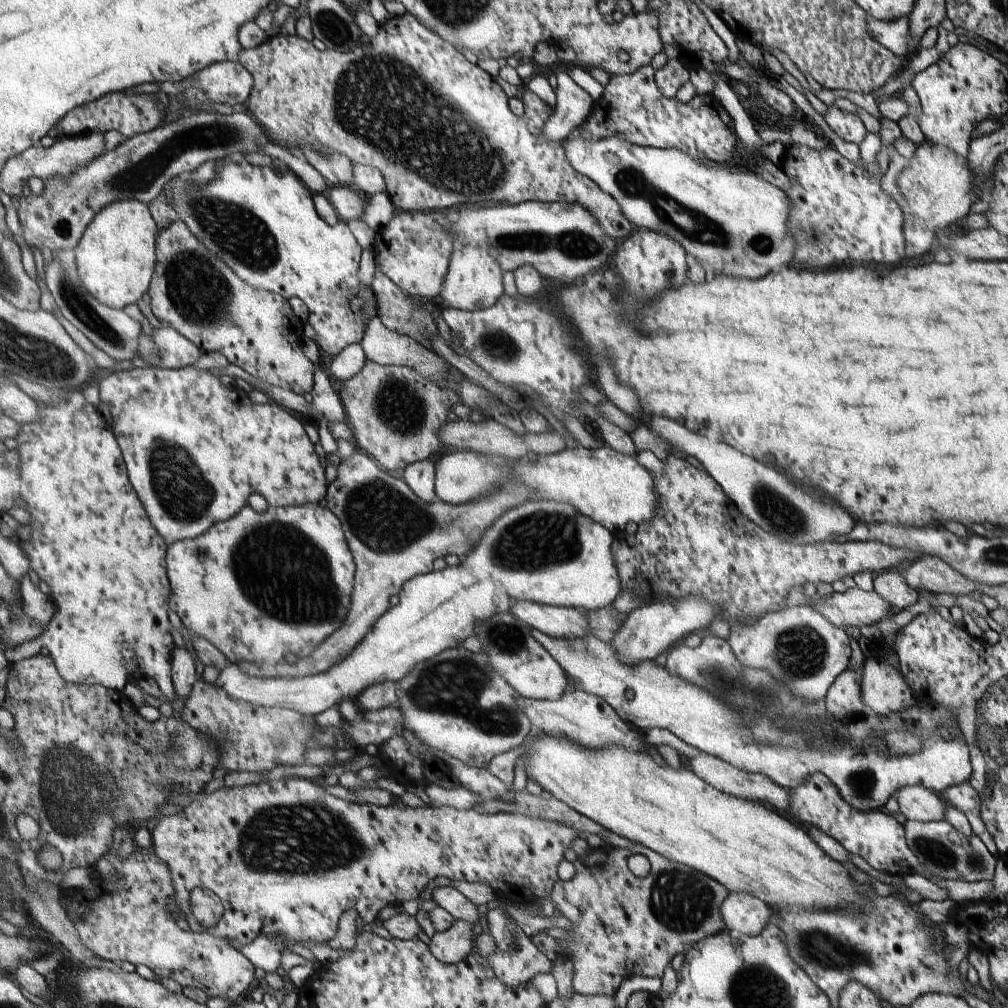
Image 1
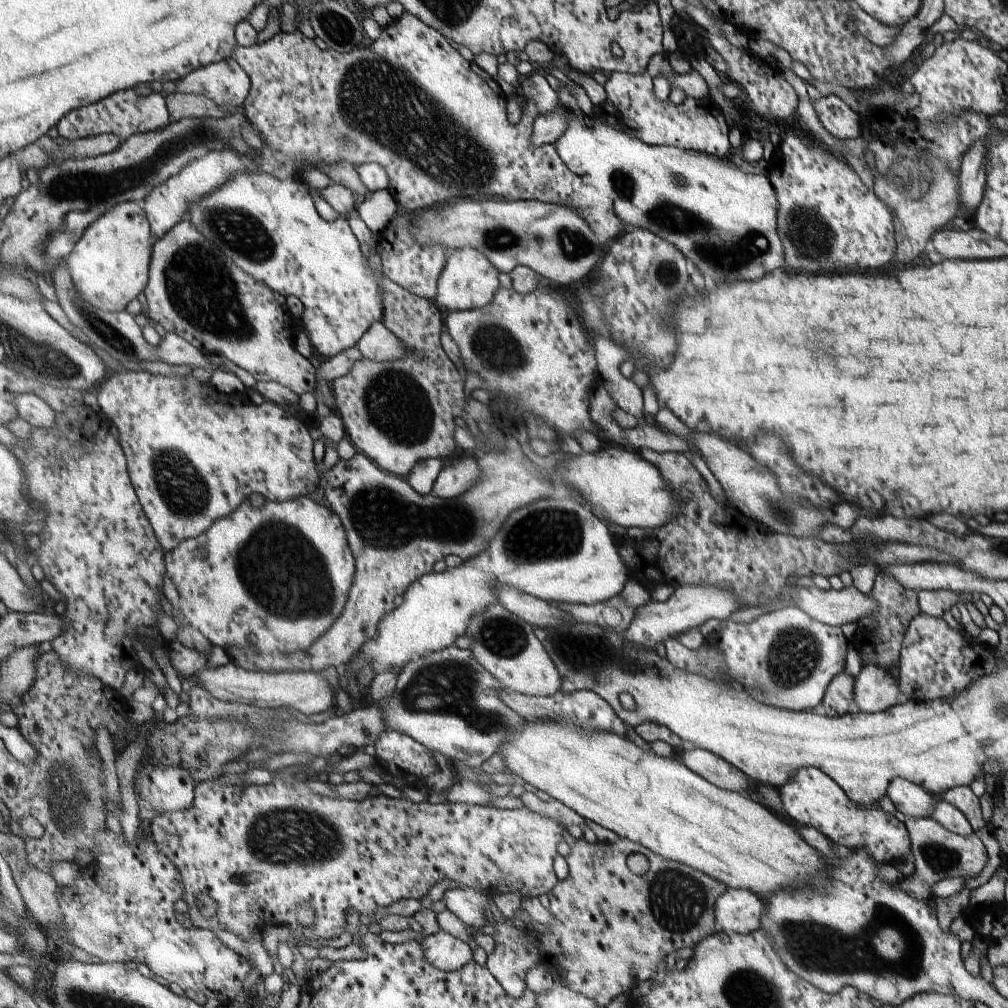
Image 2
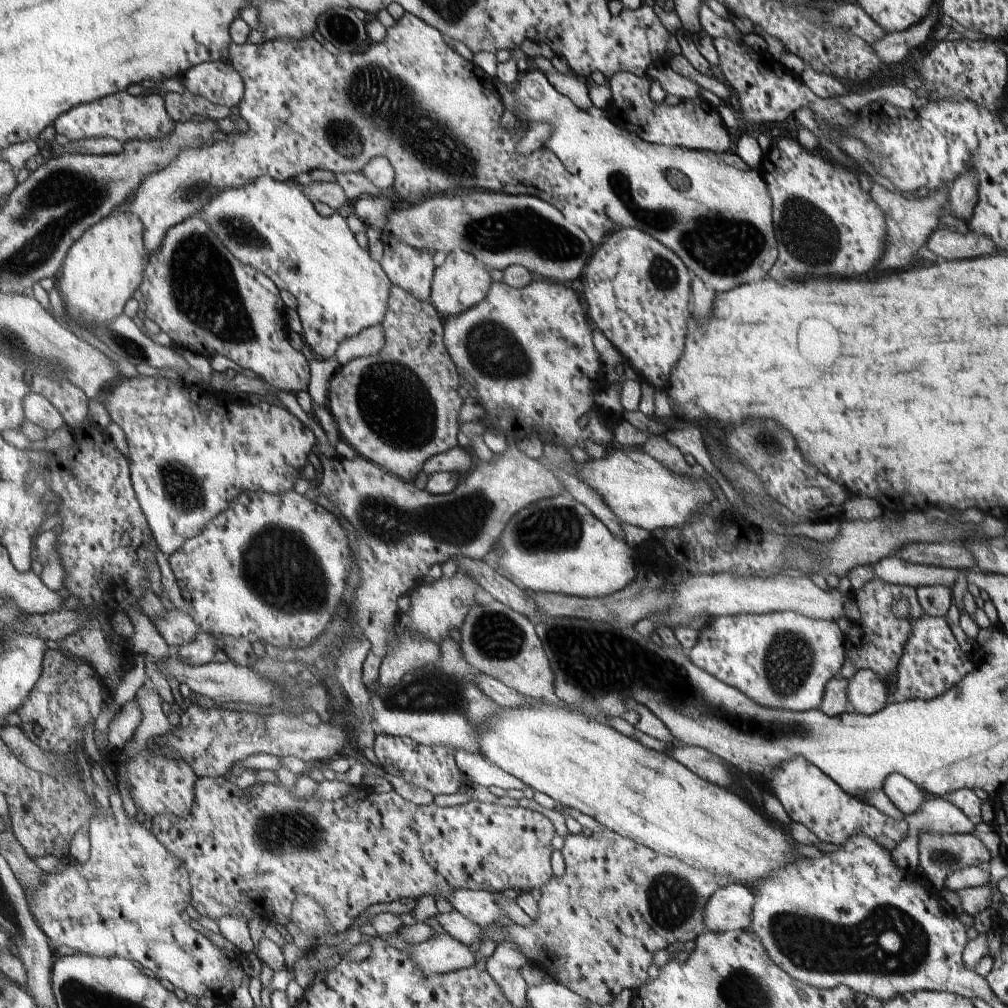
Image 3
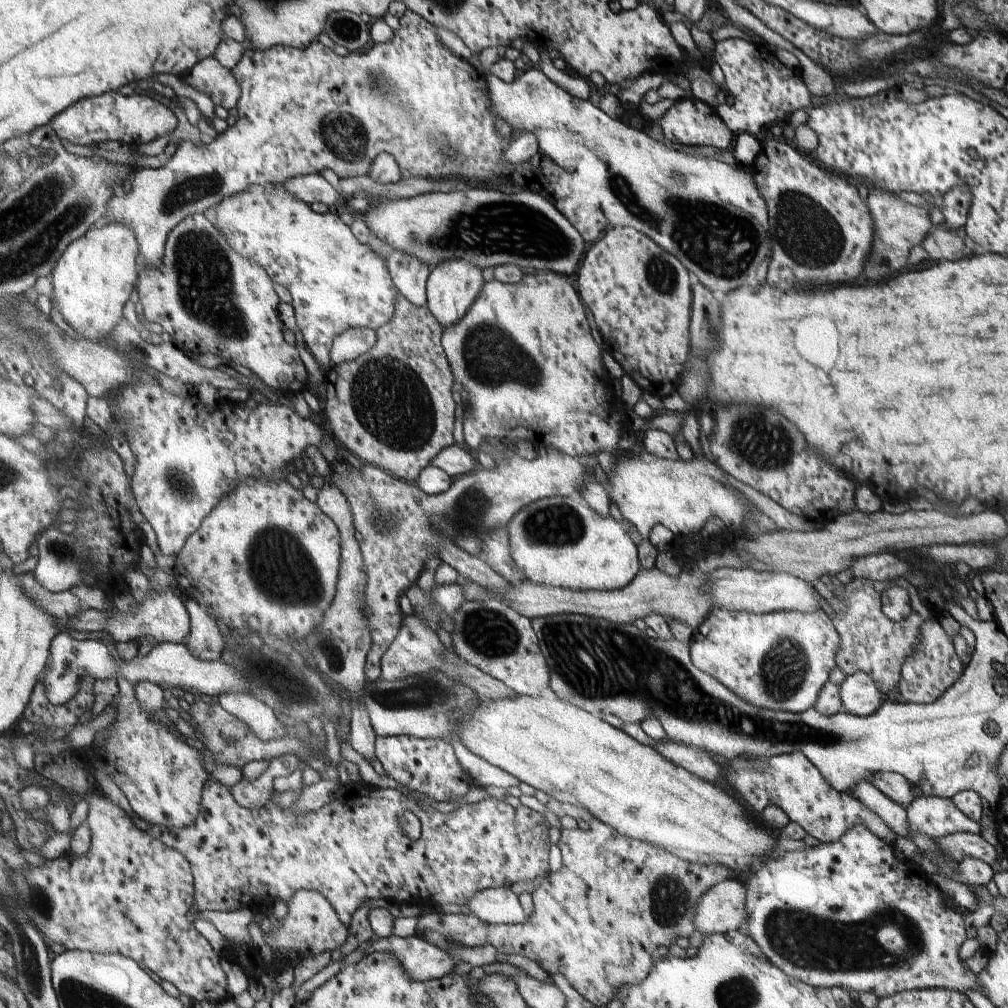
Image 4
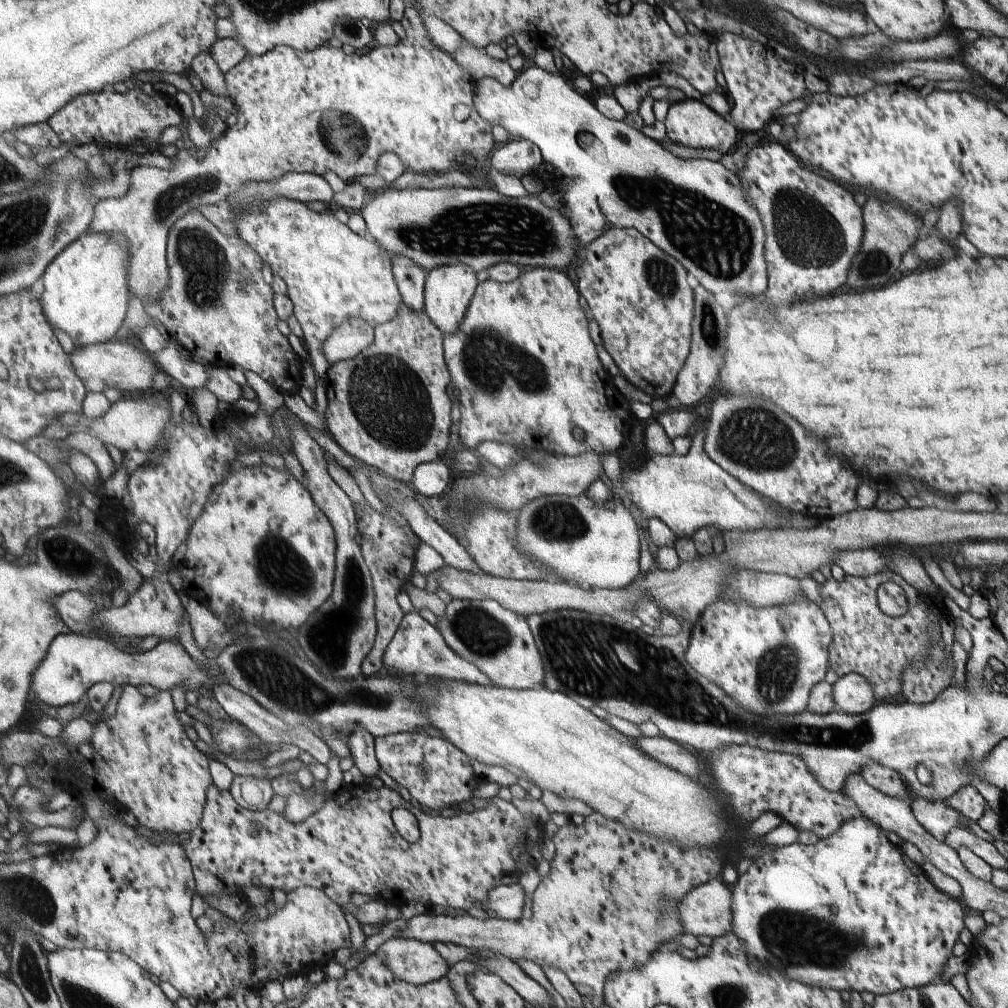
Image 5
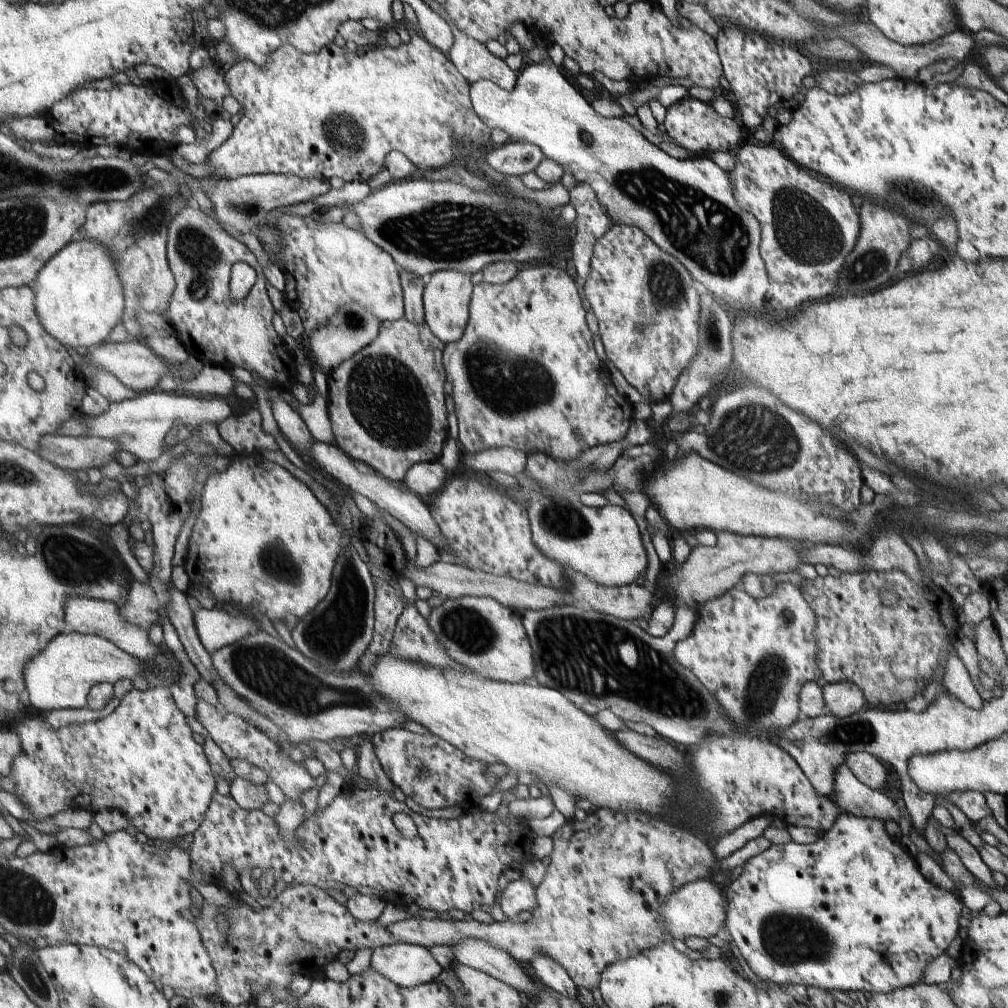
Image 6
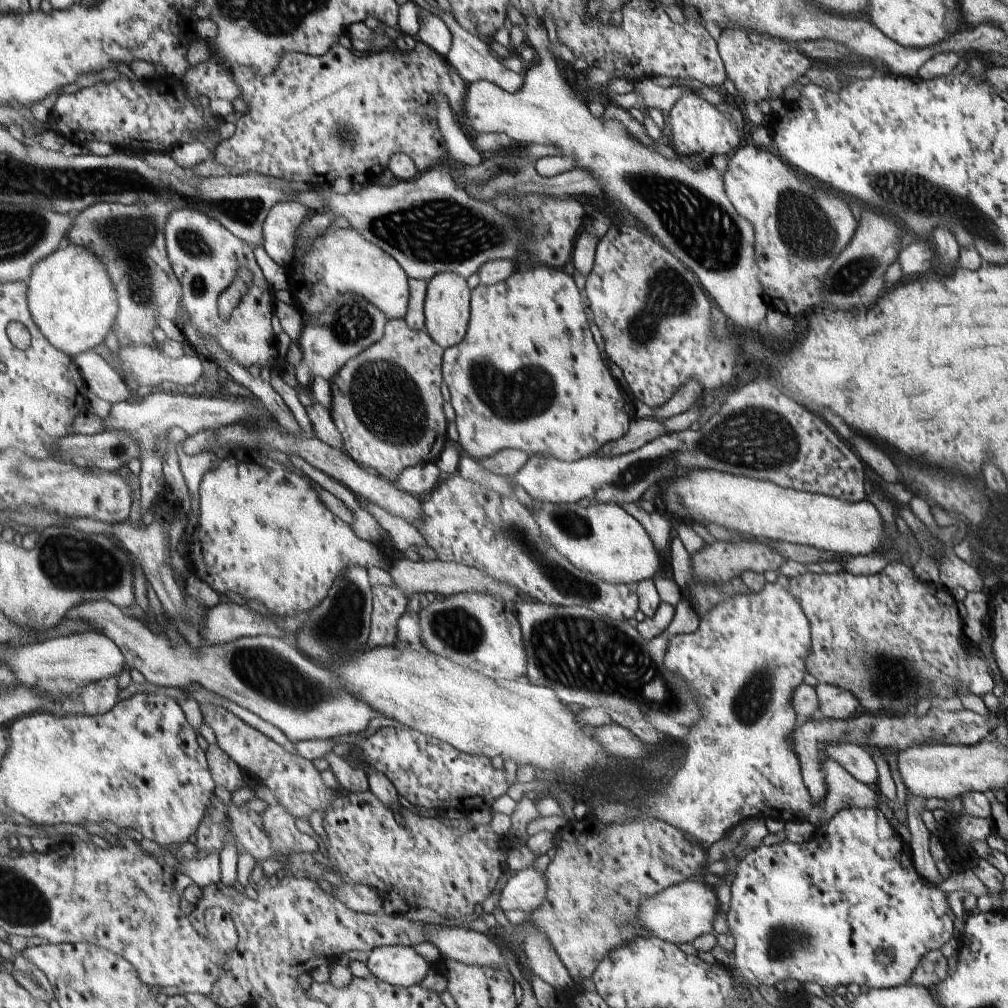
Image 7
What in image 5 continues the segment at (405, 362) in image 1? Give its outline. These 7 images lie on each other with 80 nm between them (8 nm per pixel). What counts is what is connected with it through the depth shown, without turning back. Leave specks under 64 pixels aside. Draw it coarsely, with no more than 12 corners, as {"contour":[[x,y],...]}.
{"contour":[[361,317],[346,319],[321,349],[332,366],[375,339]]}

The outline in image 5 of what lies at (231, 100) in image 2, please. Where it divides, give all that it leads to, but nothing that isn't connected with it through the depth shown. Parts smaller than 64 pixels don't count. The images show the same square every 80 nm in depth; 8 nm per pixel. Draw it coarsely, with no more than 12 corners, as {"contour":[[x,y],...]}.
{"contour":[[209,52],[193,60],[189,75],[199,88],[230,98],[225,74]]}

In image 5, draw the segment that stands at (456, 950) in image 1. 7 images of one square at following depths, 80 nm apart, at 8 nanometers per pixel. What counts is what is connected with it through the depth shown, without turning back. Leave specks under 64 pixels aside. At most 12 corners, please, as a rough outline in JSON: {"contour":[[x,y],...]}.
{"contour":[[394,937],[374,953],[396,977],[425,985],[450,966],[432,943]]}

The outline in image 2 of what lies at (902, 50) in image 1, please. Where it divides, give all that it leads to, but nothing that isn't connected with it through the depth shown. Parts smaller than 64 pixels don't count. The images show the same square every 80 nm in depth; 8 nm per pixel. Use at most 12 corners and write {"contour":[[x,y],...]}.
{"contour":[[862,9],[851,26],[880,48],[894,48],[903,27],[882,24]]}

